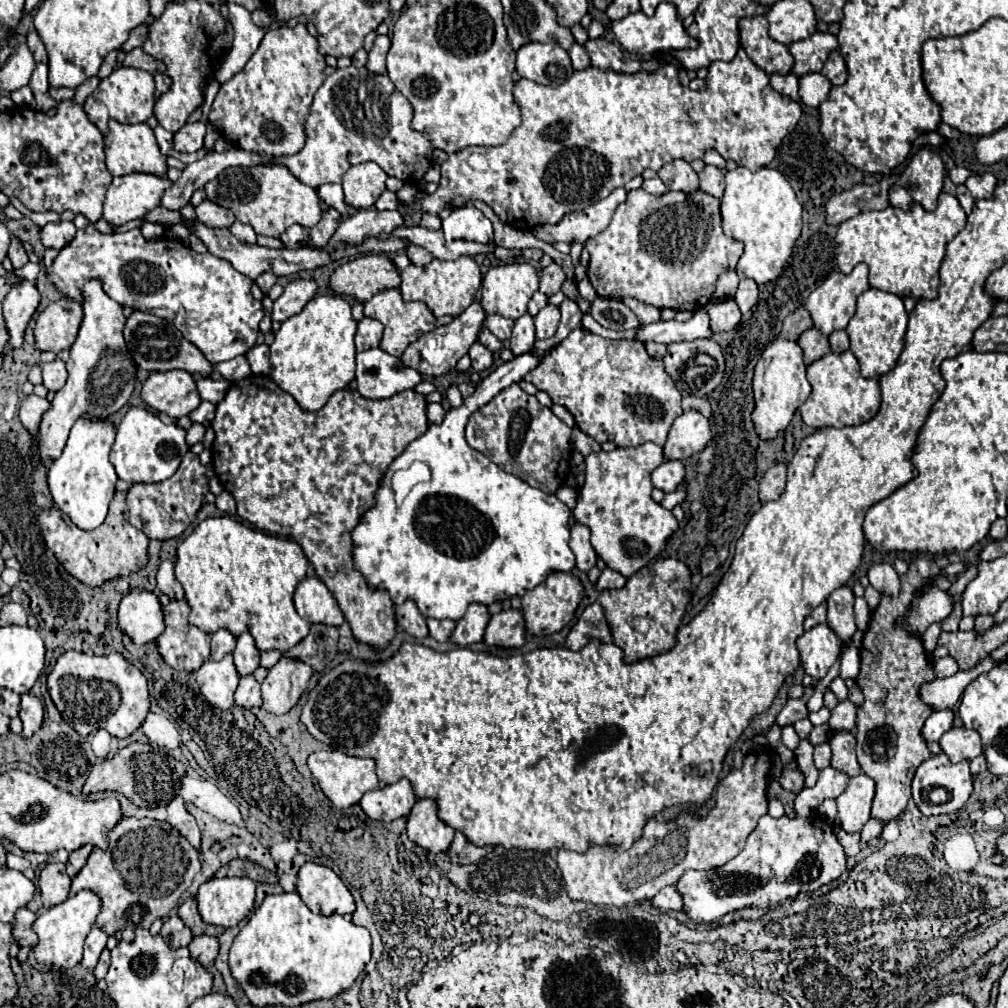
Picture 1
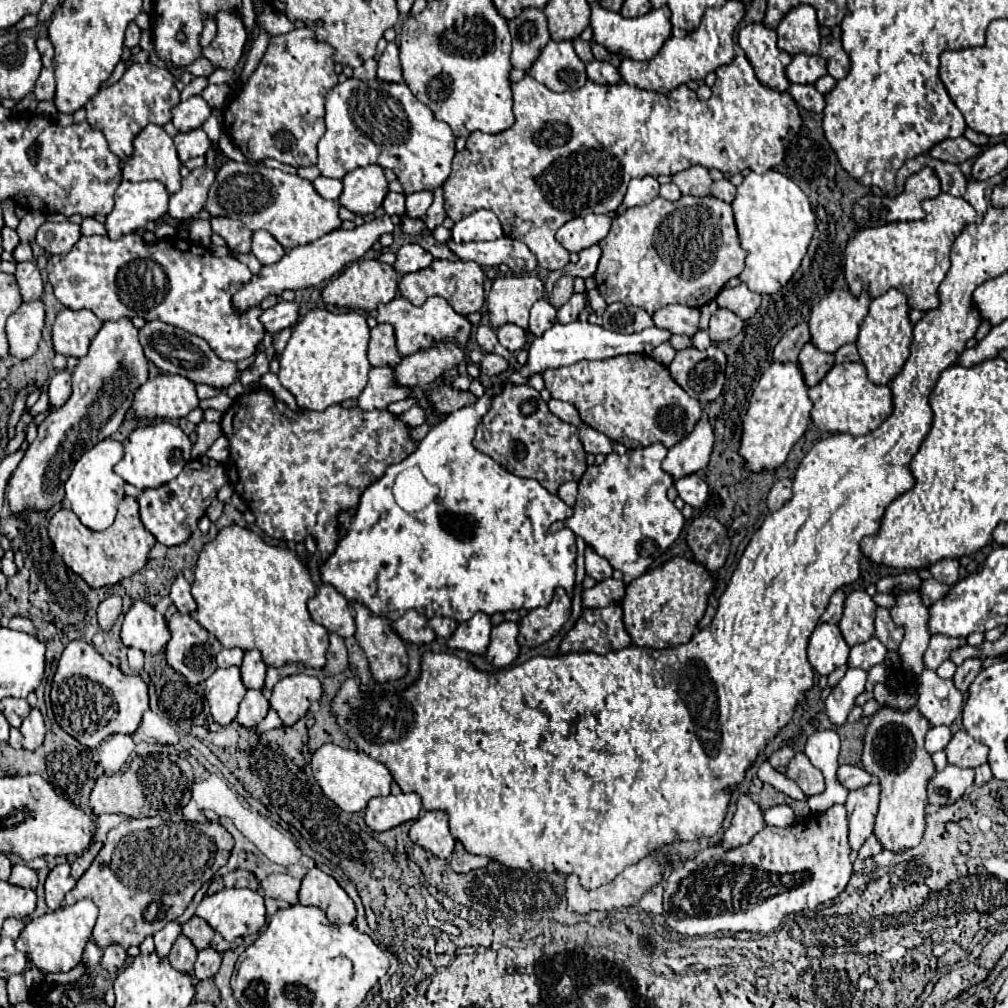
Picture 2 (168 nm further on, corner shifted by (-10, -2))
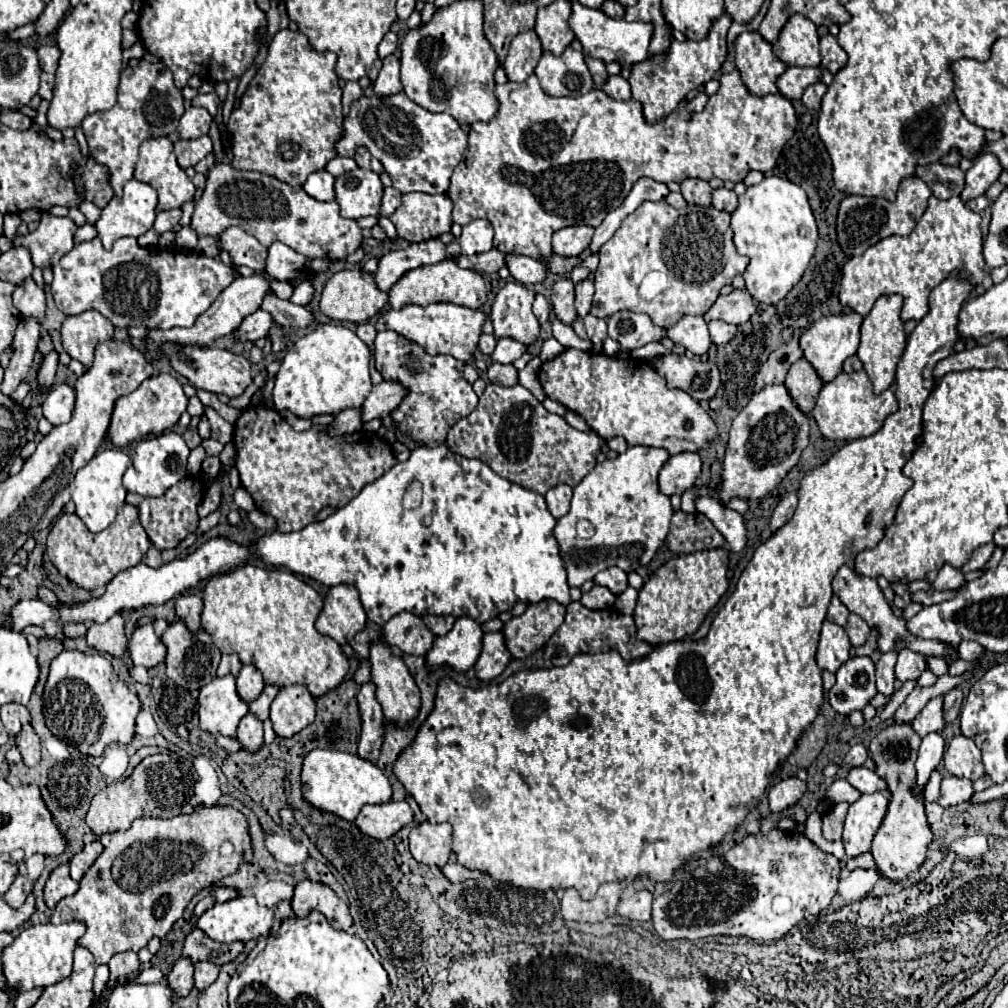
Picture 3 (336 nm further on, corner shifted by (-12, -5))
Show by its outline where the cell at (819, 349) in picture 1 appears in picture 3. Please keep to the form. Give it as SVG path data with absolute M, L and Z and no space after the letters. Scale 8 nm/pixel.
M800 358L798 362L794 362L786 378L786 388L792 400L806 414L810 414L822 384L824 384L822 378L816 374L816 370L812 370L812 364L806 358Z

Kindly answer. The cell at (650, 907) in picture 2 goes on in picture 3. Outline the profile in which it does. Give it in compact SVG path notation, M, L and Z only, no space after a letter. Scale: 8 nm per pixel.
M640 890L634 892L630 898L622 898L618 904L618 914L626 916L634 922L644 922L652 918L652 892L648 890Z

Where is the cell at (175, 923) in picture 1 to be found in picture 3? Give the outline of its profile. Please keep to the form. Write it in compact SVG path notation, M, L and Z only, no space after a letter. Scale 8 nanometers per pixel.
M178 958L176 964L172 966L170 974L166 976L170 988L178 996L188 996L188 992L194 988L194 964L190 958Z

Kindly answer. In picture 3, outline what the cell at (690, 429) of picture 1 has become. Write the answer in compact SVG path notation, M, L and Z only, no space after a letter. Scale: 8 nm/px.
M684 450L676 456L670 456L658 476L660 492L664 492L666 496L684 494L694 486L700 472L702 472L702 458L698 452Z

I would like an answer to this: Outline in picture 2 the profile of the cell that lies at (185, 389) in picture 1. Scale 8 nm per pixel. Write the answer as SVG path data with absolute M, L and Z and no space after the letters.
M158 375L138 387L132 403L136 419L180 419L198 407L196 385L182 375Z

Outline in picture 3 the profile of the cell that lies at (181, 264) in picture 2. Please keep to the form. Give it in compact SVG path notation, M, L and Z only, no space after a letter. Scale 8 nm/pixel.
M100 238L90 242L76 244L60 262L54 266L52 280L52 296L56 306L68 314L76 316L86 310L98 310L106 316L114 328L130 328L130 326L146 326L150 330L158 328L188 328L194 326L196 318L204 314L212 302L218 298L222 290L226 290L236 280L236 274L230 266L226 266L218 258L204 256L200 252L180 252L176 248L142 248L136 238L120 238L114 242L112 250L104 250Z

